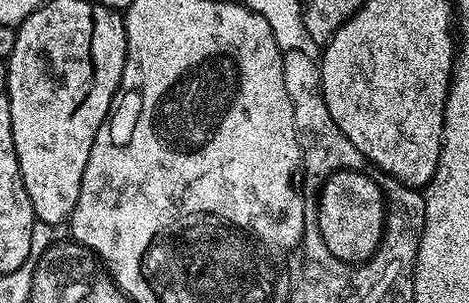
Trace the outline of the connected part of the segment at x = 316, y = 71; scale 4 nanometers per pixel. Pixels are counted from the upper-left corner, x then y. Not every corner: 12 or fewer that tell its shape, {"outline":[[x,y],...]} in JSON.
{"outline":[[283,52],[285,93],[299,138],[303,203],[318,216],[324,177],[363,171],[337,129],[322,66]]}

